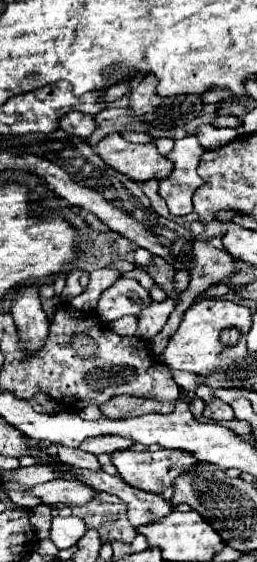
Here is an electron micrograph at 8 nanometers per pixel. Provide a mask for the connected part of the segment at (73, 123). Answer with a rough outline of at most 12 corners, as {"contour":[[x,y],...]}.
{"contour":[[71,111],[63,115],[61,129],[87,139],[95,131],[95,119]]}

